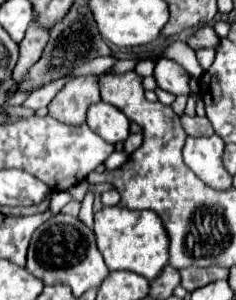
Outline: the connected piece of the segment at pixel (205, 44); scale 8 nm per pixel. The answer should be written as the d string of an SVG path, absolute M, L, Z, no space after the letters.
M200 28L194 36L190 36L188 44L194 48L194 50L200 50L200 48L216 48L216 44L220 42L218 34L214 32L214 28Z

